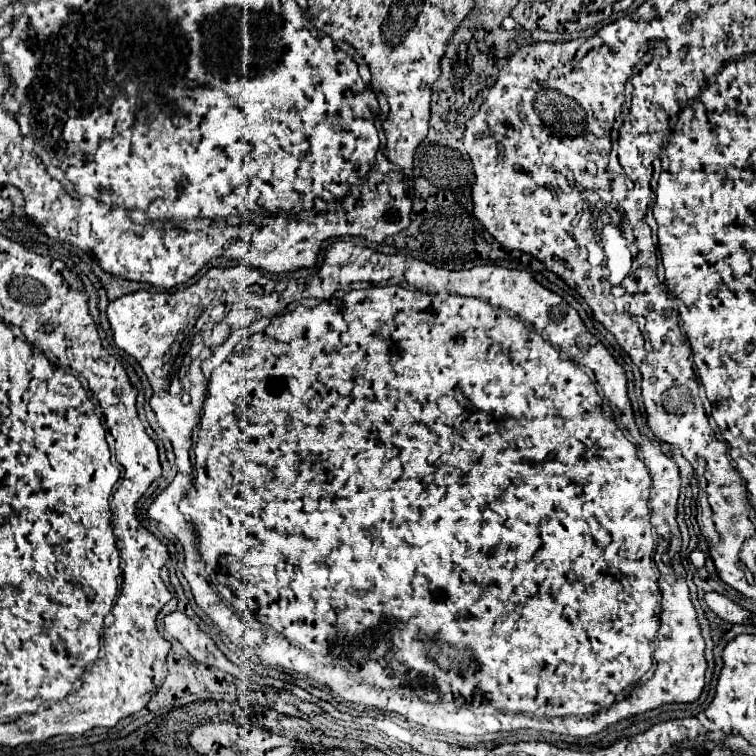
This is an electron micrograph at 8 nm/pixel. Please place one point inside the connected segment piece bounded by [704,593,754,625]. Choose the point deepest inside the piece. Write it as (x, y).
(728, 610)

